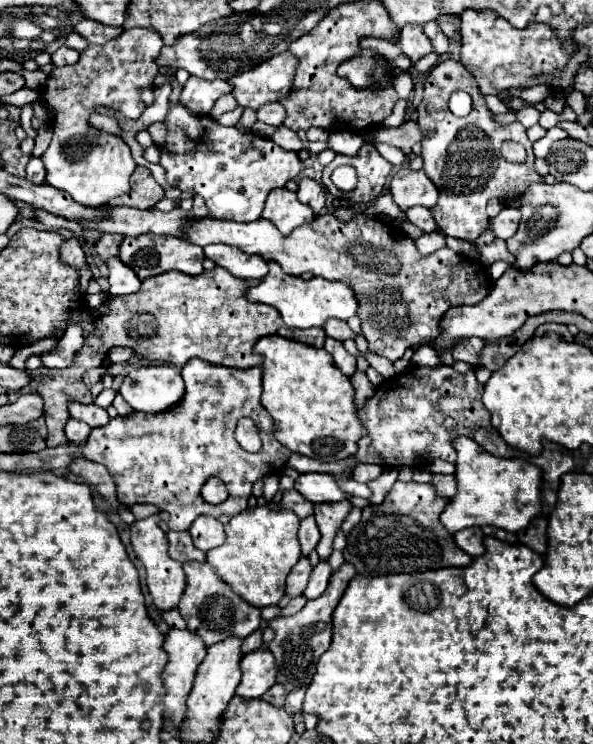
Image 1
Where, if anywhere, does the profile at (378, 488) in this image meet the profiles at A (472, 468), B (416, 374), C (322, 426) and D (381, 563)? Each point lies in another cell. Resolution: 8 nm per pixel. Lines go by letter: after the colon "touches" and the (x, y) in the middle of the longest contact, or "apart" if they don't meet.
A: apart
B: touches (391, 466)
C: apart
D: touches (386, 494)

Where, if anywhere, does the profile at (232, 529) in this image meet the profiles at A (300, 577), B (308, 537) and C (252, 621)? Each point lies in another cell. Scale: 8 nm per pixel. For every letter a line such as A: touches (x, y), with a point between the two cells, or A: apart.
A: touches (288, 573)
B: touches (298, 538)
C: touches (230, 586)

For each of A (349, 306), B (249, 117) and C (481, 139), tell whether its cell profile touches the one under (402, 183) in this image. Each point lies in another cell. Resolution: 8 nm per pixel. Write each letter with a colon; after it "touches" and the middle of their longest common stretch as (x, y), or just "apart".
A: apart
B: apart
C: touches (434, 185)

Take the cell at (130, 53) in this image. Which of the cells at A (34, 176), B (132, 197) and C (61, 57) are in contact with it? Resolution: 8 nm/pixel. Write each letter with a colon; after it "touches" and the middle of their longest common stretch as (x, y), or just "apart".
A: touches (44, 169)
B: touches (129, 187)
C: touches (69, 64)

